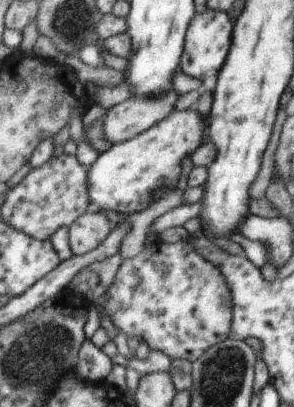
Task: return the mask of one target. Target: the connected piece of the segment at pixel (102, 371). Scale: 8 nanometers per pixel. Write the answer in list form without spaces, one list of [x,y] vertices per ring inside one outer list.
[[[91,339],[86,341],[80,351],[79,375],[91,382],[106,382],[114,370],[113,359]]]

